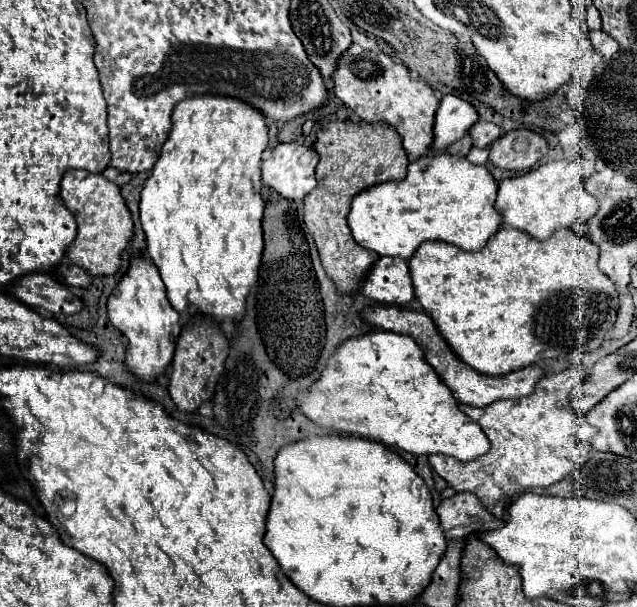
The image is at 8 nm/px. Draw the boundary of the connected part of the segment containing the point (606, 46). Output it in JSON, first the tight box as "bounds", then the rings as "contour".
{"bounds":[589,31,618,59],"contour":[[[590,31],[590,43],[589,46],[594,45],[594,49],[604,57],[604,59],[610,59],[616,51],[618,51],[618,43],[606,35],[604,31]]]}

